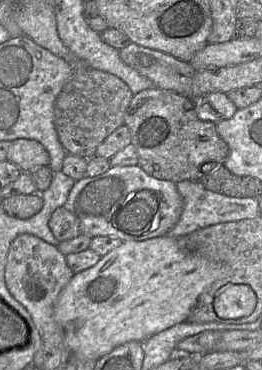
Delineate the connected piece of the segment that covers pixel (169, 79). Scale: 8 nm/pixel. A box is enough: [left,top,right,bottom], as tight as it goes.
[119,42,194,97]

